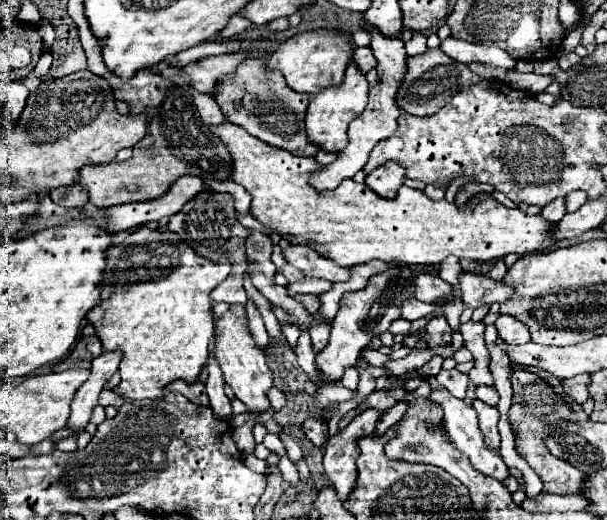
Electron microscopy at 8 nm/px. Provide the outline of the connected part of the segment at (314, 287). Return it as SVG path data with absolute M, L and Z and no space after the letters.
M305 278L301 282L295 282L295 284L287 284L285 286L289 290L289 296L299 296L299 294L321 294L323 290L331 288L331 282L327 280L319 280L319 278Z

